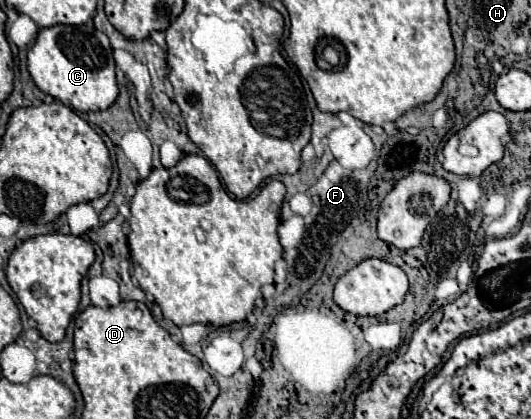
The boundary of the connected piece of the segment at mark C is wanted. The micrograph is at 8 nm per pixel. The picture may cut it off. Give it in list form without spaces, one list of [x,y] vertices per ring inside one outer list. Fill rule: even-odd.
[[[73,25],[41,29],[35,45],[27,53],[27,61],[35,85],[75,111],[103,111],[117,99],[119,89],[115,81],[115,61],[109,39],[99,31],[87,35]]]

